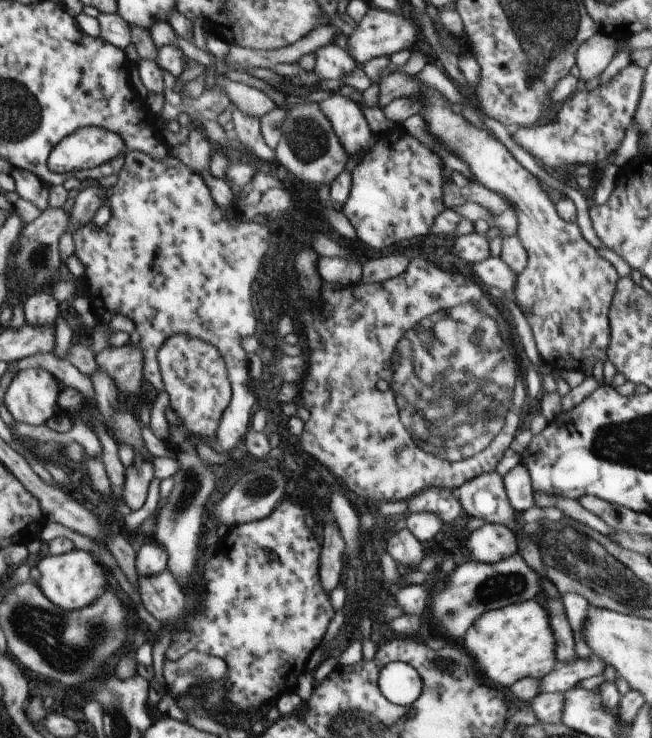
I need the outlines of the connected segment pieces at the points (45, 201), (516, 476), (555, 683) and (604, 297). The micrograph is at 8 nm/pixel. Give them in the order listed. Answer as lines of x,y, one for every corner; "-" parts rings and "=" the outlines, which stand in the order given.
17,167
10,173
17,184
17,193
36,204
40,211
46,211
50,208
50,186
40,179
36,174
29,172
28,170
22,171
=
518,464
503,477
503,486
510,505
518,513
532,509
536,504
527,468
=
594,654
578,658
569,664
558,663
555,670
540,679
538,693
566,693
585,678
603,676
605,666
603,660
599,660
=
400,71
381,76
379,83
379,106
386,107
397,99
414,98
421,105
421,117
426,123
429,134
441,140
441,144
455,157
457,156
472,173
472,177
491,192
503,197
516,212
517,238
527,255
527,266
515,276
514,298
518,308
526,317
532,329
538,354
545,366
553,371
581,371
586,377
592,376
597,361
607,361
606,350
612,333
609,328
609,314
616,297
617,283
620,281
617,271
608,260
600,257
595,248
584,240
576,223
564,221
557,214
556,205
550,200
546,190
526,168
523,168
507,150
504,143
482,128
476,128
468,122
461,112
456,112
449,101
434,88
422,84
417,75
406,75

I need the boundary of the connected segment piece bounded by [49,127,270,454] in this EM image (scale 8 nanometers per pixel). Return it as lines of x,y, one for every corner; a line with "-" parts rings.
83,127
75,134
69,135
65,140
62,140
62,142
56,146
54,152
52,152
49,166
53,172
64,174
65,172
74,172
84,169
98,169
100,166
118,159
120,156
125,156
127,159
125,169
123,169
122,173
119,175
117,184
105,190
105,196
107,197
105,200
106,205
109,205
110,208
113,209
111,224
100,229
95,222
91,222
91,224
80,228
77,232
71,231
75,243
74,256
77,257
80,262
82,262
84,268
86,268
84,280
89,288
89,295
92,298
93,306
95,306
94,308
98,306
97,312
99,315
106,314
107,312
105,306
106,298
110,298
110,286
130,286
130,278
134,278
134,282
142,282
143,279
147,281
146,290
142,290
146,302
130,302
130,312
122,312
122,315
132,318
137,324
137,331
141,335
139,346
140,350
144,352
144,379
150,381
158,393
167,390
161,370
161,364
159,362
159,351
160,348
165,345
166,338
171,338
170,334
177,335
176,332
184,332
191,337
198,336
200,339
203,339
208,343
212,342
214,347
220,350
220,355
226,360
226,368
228,368
228,376
230,376
228,380
230,380
230,384
232,384
232,400
230,400
230,406
226,408
226,414
222,414
222,422
220,422
220,426
218,426
218,429
216,430
213,443
205,445
214,453
224,454
224,452
230,452
230,450
240,442
240,438
246,434
246,430
248,430
248,426
250,426
252,408
254,408
254,402
256,402
254,396
252,396
252,392
248,390
248,356
246,356
246,352
244,352
244,348
242,348
240,342
242,342
246,336
252,336
252,334
254,334
254,312
252,312
252,306
250,306
250,284
252,284
252,280
256,278
260,260
264,258
264,254
266,254
266,250
268,250
270,232
268,232
268,228
266,228
264,224
258,224
258,222
244,222
242,220
240,220
240,222
234,222
234,220
230,222
230,220
222,214
223,211
218,208
214,203
214,200
212,200
212,194
210,194
208,186
204,184
202,176
198,176
196,171
185,166
177,157
174,156
168,158
166,161
156,161
152,156
139,151
127,152
127,145
124,138
120,134
103,127

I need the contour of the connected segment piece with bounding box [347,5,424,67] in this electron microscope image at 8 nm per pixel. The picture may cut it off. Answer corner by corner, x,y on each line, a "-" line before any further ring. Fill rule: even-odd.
369,5
368,12
366,12
361,21
354,26
354,32
352,32
351,36
348,36
347,52
351,58
354,58
355,62
358,62
360,67
373,61
374,58
382,56
390,57
391,54
400,50
412,50
412,46
415,42
420,43
422,46
424,45
421,40
422,37
417,22
410,19
407,20
400,14
382,11
374,5

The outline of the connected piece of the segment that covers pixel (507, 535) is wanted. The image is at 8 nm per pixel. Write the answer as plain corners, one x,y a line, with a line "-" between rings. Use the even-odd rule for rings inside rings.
485,523
471,532
466,546
476,560
495,564
513,556
516,536
504,526

